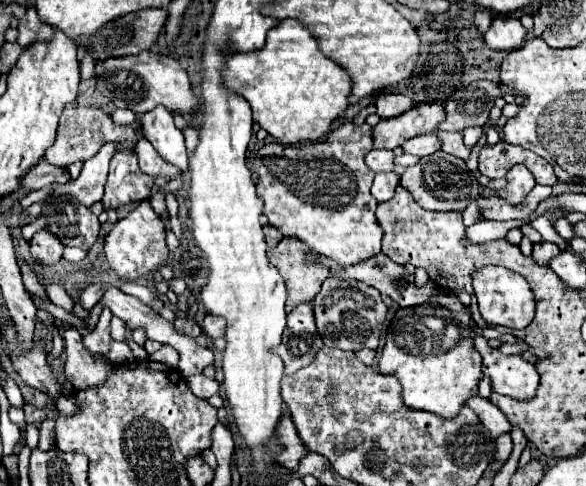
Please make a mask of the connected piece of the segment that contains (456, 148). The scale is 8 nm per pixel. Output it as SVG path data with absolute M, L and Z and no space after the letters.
M438 131L436 135L440 135L440 141L442 141L442 151L454 155L454 157L460 157L464 161L470 159L470 153L472 149L464 145L462 141L462 133L446 133L446 131Z

